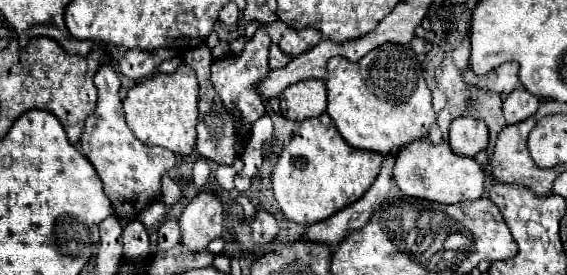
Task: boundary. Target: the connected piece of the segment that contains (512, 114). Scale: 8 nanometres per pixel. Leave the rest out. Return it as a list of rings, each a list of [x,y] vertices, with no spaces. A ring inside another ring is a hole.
[[[518,88],[504,102],[504,118],[508,124],[522,122],[530,118],[538,110],[538,106],[540,106],[538,96],[526,92],[526,88]]]

